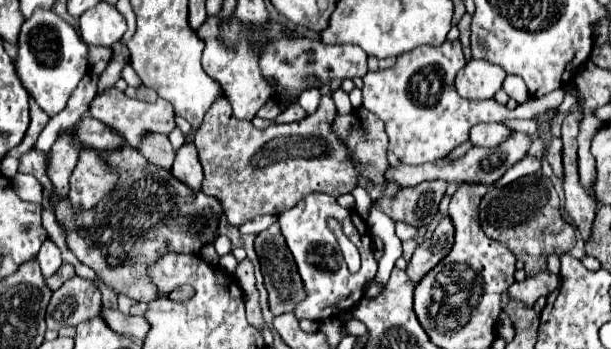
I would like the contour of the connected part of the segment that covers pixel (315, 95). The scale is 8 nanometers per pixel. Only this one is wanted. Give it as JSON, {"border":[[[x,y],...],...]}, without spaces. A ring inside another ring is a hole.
{"border":[[[309,89],[309,91],[305,91],[305,93],[299,97],[299,105],[311,115],[311,113],[317,111],[317,107],[319,107],[319,99],[321,99],[319,89]]]}

